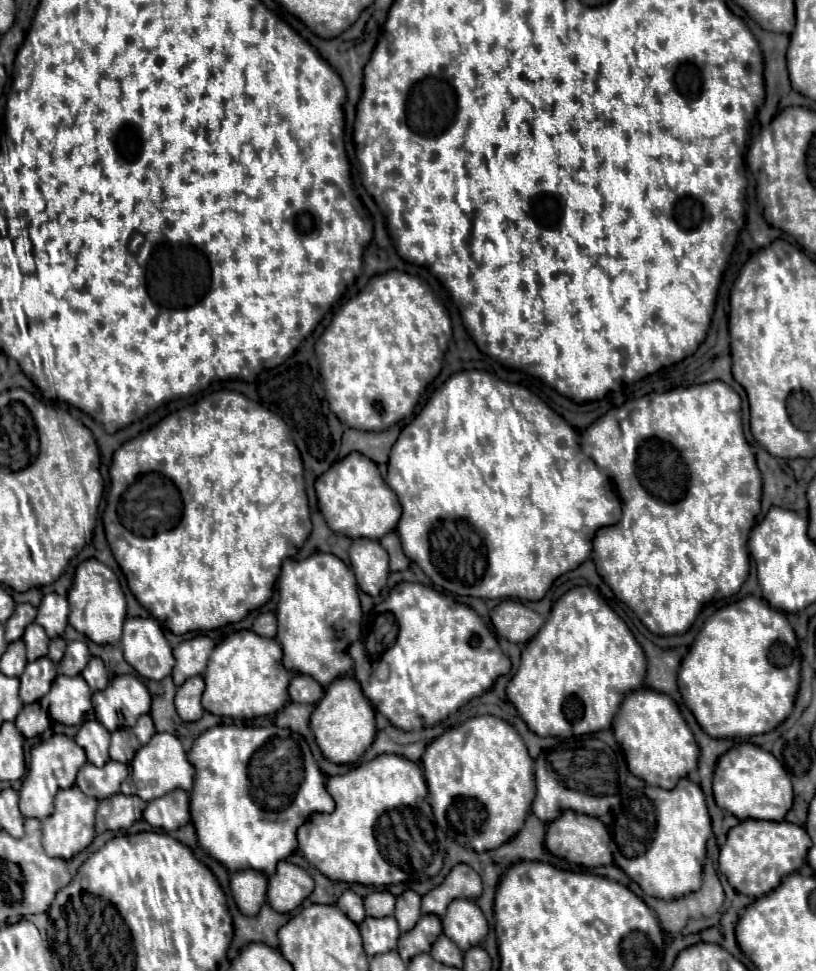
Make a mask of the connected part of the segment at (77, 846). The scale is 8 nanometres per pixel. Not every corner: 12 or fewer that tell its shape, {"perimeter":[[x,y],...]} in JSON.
{"perimeter":[[58,790],[42,820],[46,854],[70,860],[94,840],[98,800]]}

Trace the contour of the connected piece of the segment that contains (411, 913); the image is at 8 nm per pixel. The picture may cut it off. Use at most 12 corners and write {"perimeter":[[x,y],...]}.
{"perimeter":[[404,890],[396,898],[394,918],[400,930],[414,928],[420,912],[420,894]]}

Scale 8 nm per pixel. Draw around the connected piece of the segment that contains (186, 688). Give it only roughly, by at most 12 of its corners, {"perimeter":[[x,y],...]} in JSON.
{"perimeter":[[202,676],[188,678],[176,690],[176,710],[184,722],[204,714]]}

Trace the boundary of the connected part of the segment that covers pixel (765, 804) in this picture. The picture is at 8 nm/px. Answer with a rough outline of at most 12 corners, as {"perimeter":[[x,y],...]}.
{"perimeter":[[754,744],[714,772],[716,804],[740,820],[784,820],[792,782]]}

